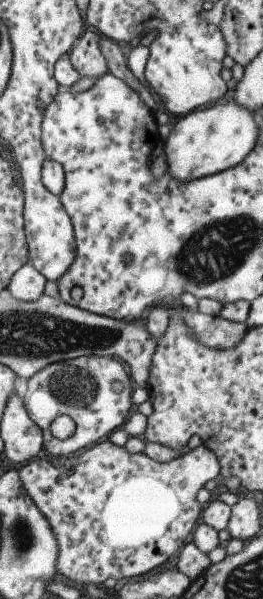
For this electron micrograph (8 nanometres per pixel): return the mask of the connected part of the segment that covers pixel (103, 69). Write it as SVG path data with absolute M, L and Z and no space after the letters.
M86 27L77 42L72 46L68 57L71 66L79 72L79 76L99 78L109 73L107 60L99 46L101 36L92 28Z

